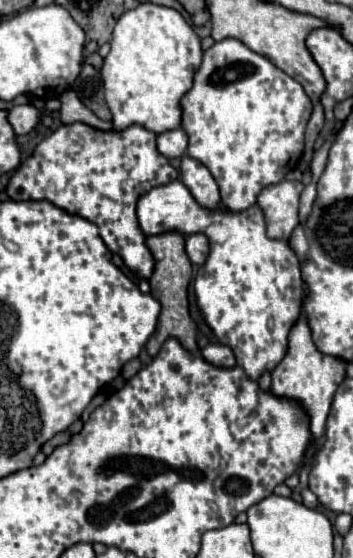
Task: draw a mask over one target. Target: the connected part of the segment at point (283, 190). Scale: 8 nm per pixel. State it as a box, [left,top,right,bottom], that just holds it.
[258,182,302,240]

